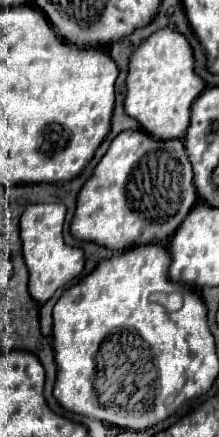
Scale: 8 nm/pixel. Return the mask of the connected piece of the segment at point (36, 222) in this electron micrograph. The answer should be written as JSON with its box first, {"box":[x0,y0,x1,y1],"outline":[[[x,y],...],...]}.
{"box":[21,203,85,303],"outline":[[[31,203],[21,215],[21,243],[23,257],[29,269],[29,293],[37,303],[45,303],[53,293],[81,275],[85,265],[85,253],[79,247],[69,247],[63,239],[65,205],[61,203]]]}

